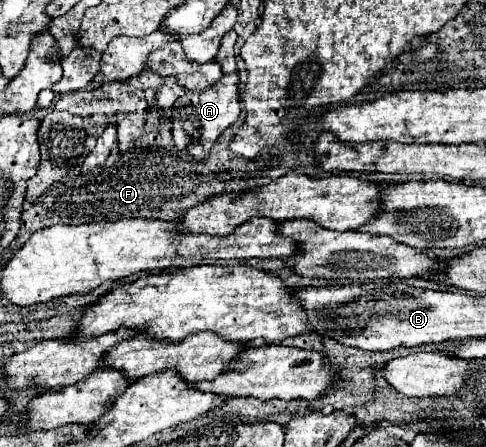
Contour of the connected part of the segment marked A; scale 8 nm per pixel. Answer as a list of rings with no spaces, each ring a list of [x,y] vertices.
[[[238,72],[224,74],[216,86],[208,90],[186,90],[184,98],[176,100],[174,112],[172,112],[172,134],[174,142],[182,152],[188,152],[196,160],[204,160],[212,148],[212,144],[218,140],[218,136],[232,126],[240,116],[240,92],[238,92]]]

